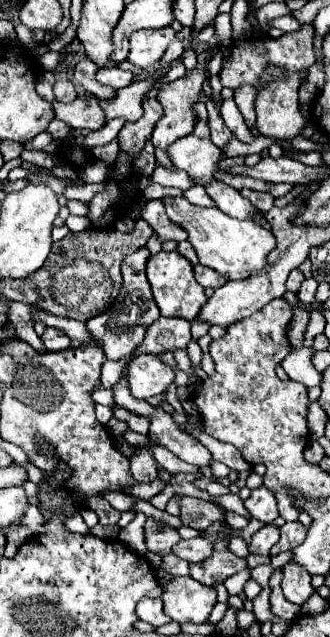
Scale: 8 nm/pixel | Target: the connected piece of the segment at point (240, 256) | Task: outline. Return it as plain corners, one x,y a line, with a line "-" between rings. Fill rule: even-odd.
162,197
162,203
170,221
188,233
188,241
196,249
200,263
222,275
228,275
230,279
244,279
252,273
258,273
266,265
268,251
276,247
276,239
268,229
248,219
232,219
218,207
196,207
184,197

